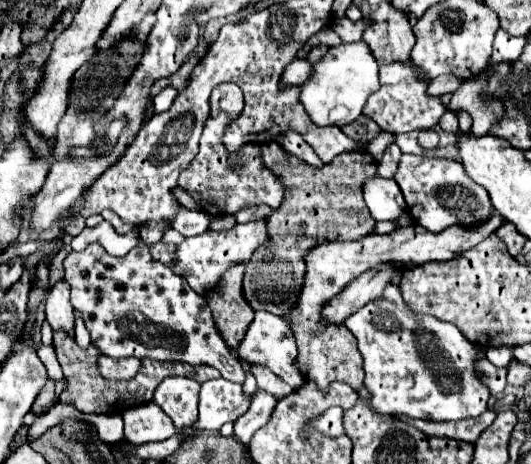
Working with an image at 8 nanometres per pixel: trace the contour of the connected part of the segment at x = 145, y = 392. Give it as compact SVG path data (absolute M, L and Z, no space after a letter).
M63 330L53 332L53 348L57 352L57 360L63 368L67 386L61 392L61 400L63 402L73 402L77 406L77 410L81 410L83 414L121 414L123 410L131 408L131 406L139 406L139 404L147 404L151 402L151 394L155 392L155 388L159 386L159 382L163 382L167 376L181 376L181 378L193 378L197 382L203 380L213 380L219 378L219 370L211 368L211 366L189 366L185 362L159 362L159 360L151 360L151 358L143 358L141 360L141 368L137 372L135 378L131 380L105 380L99 374L97 368L97 358L101 356L101 350L95 348L93 344L89 344L87 348L79 348L77 342Z

